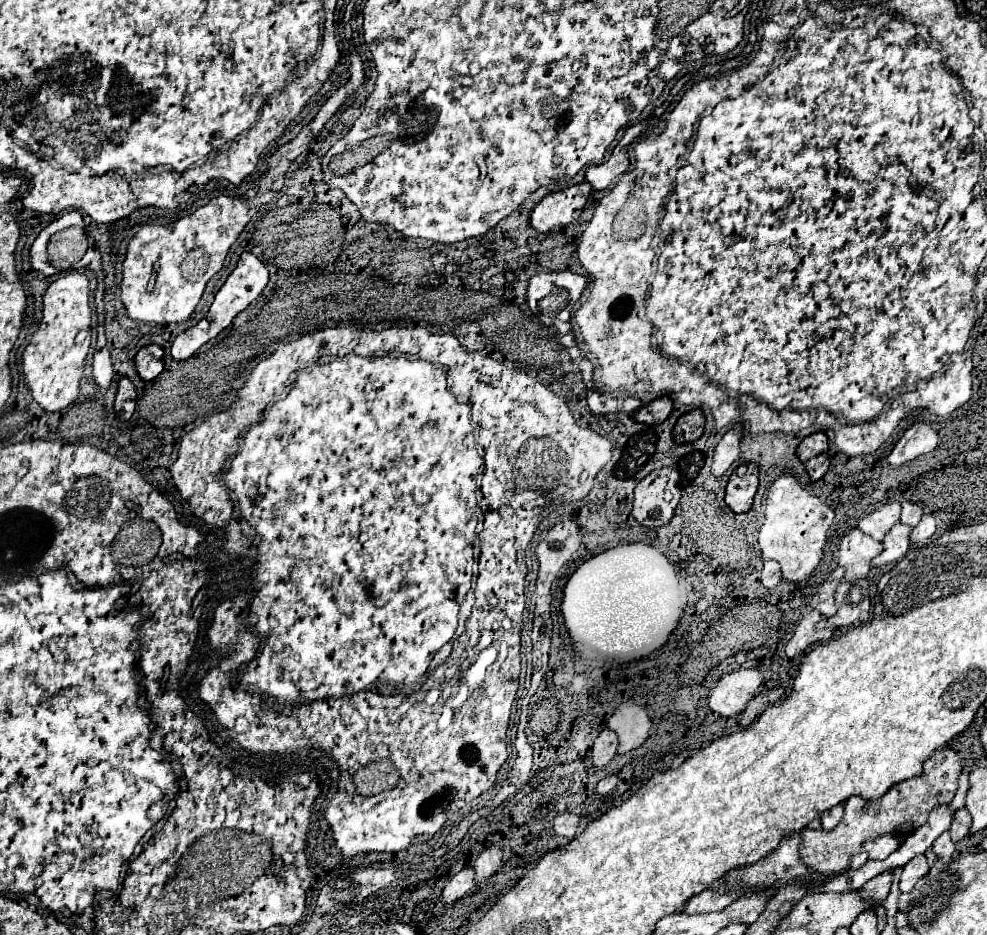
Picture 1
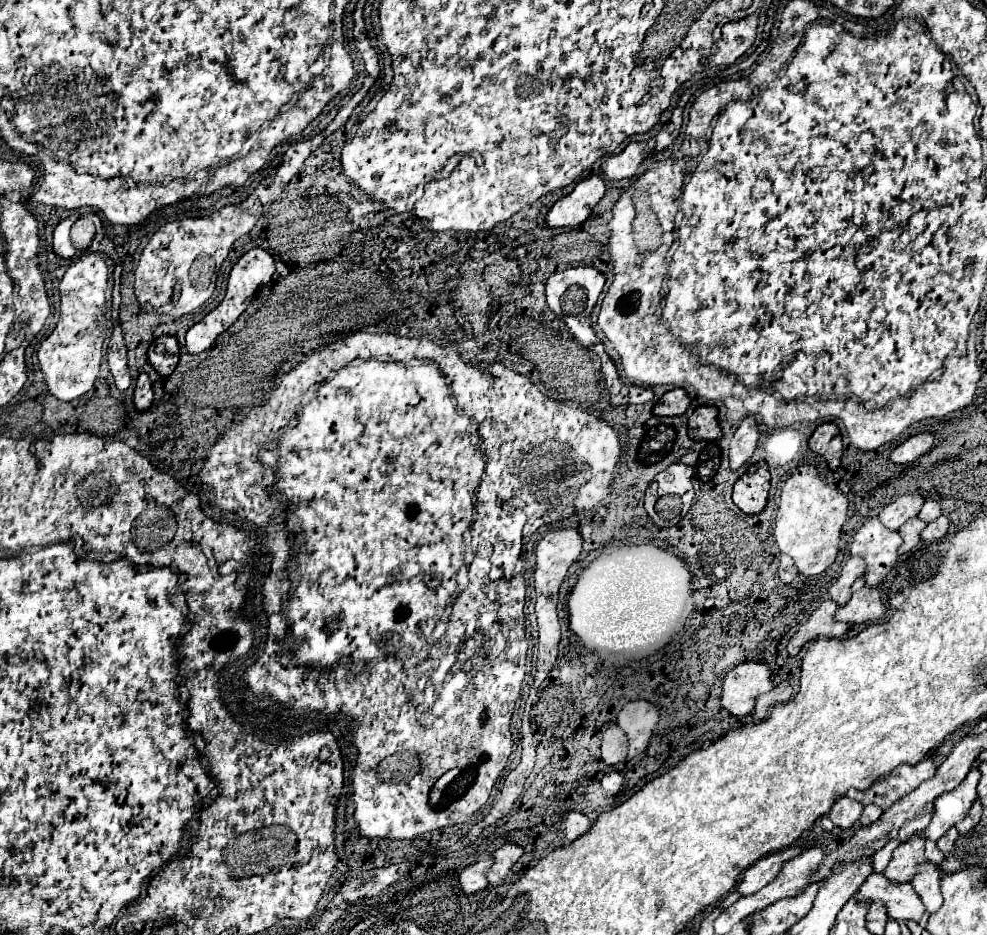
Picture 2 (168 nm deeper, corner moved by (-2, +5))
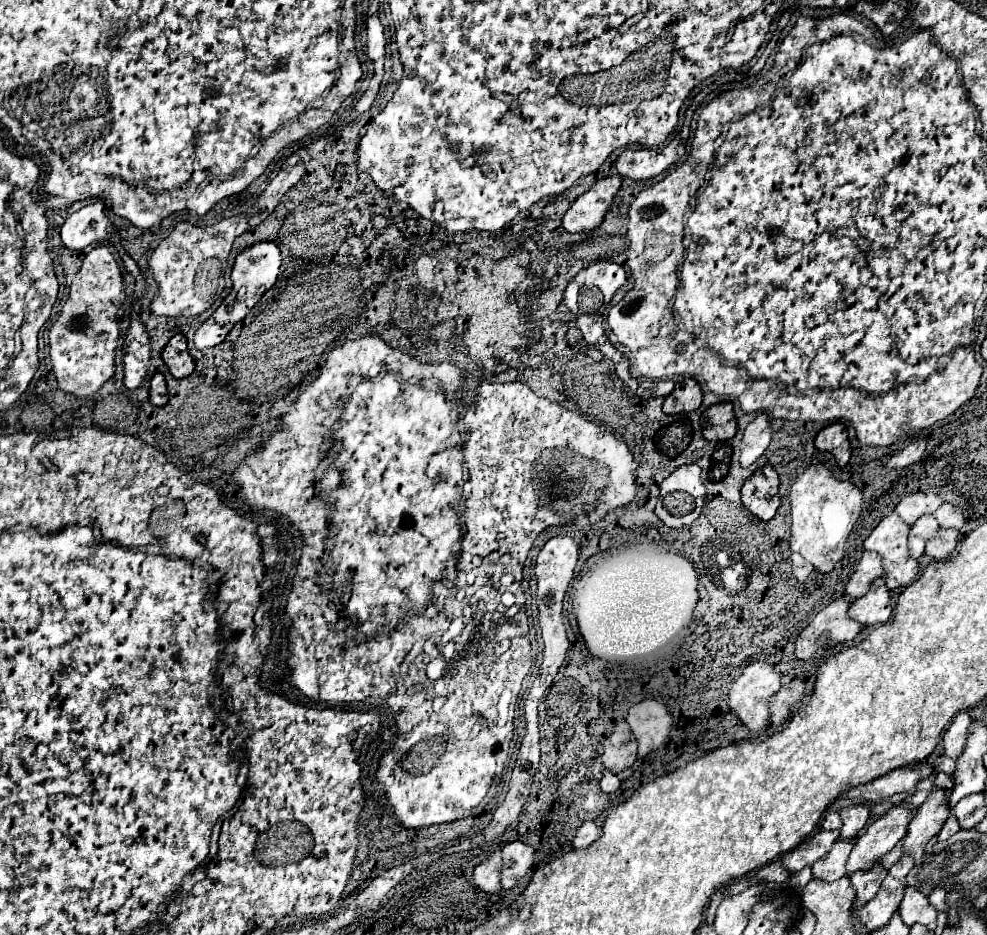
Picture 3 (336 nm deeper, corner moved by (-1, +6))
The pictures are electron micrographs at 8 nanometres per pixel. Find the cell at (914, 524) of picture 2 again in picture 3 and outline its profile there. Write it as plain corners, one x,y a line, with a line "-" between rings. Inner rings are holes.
934,515
928,517
920,517
920,521
916,521
910,529
910,539
908,539
908,547
912,557
920,559
924,555
924,547
926,543
936,537
936,533
940,531
940,523
936,521

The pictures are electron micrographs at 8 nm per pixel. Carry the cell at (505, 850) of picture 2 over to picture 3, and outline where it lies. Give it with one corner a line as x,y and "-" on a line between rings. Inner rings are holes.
512,841
502,849
502,855
504,855
502,887
504,889
516,887
518,881
534,867
534,853
536,849
522,841

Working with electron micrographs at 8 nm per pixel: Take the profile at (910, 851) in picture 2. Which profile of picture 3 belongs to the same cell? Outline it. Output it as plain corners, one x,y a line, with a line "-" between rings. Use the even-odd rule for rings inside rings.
932,787
928,799
920,805
914,819
908,825
908,833
904,837
904,853
912,855
914,861
920,863
926,843
940,833
948,815
950,815
950,803
946,789

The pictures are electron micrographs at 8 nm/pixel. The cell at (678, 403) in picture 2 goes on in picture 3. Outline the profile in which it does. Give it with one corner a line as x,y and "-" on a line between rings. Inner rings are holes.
696,379
678,381
674,391
664,399
664,413
678,415
696,411
702,405
702,389

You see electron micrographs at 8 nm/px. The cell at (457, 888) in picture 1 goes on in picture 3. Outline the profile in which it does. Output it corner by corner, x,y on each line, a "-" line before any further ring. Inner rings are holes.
496,851
496,853
492,853
486,861
482,861
474,869
474,881
476,881
476,885
482,891
486,891
486,893
498,893
498,891
502,891
500,869
502,869
502,853

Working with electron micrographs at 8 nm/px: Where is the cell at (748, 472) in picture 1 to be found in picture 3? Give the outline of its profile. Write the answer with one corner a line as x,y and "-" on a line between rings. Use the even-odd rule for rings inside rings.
772,465
762,467
756,471
742,487
742,503
760,519
768,521
776,515
780,507
780,495
778,495
778,473
-
768,495
772,497
768,501

